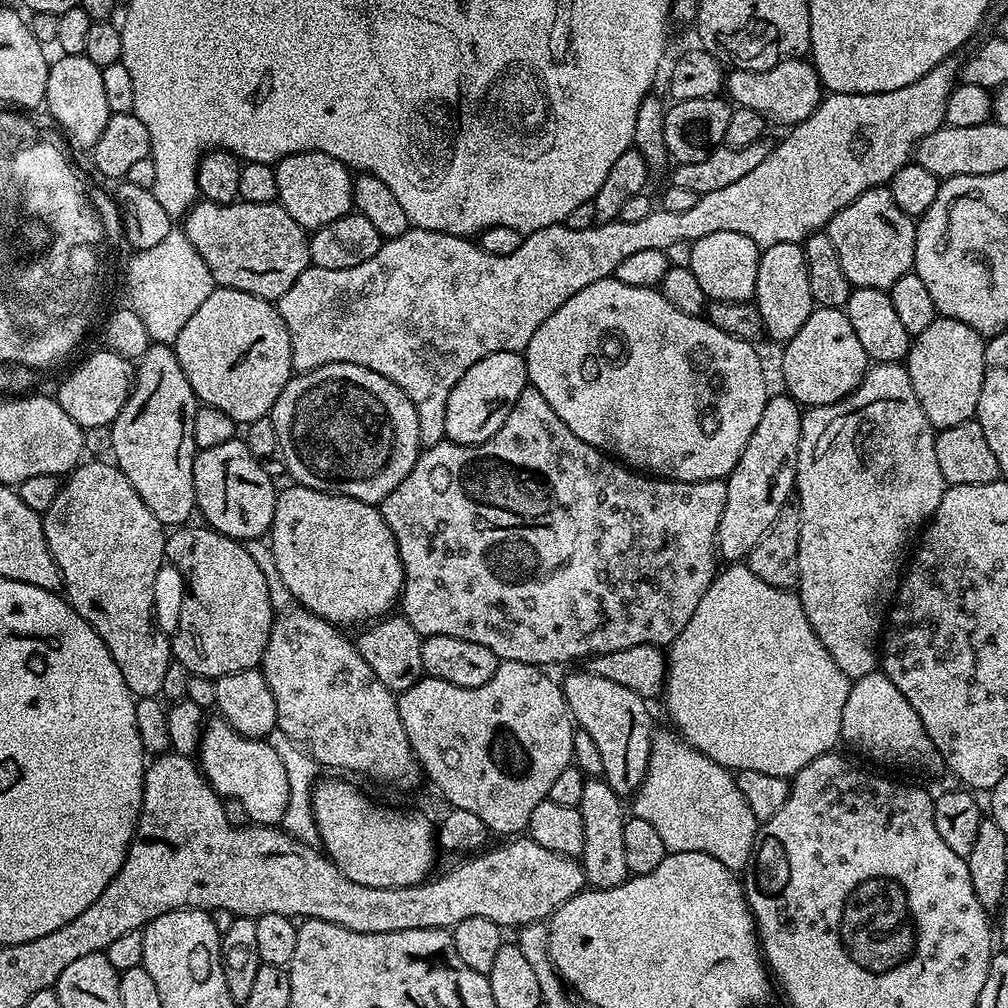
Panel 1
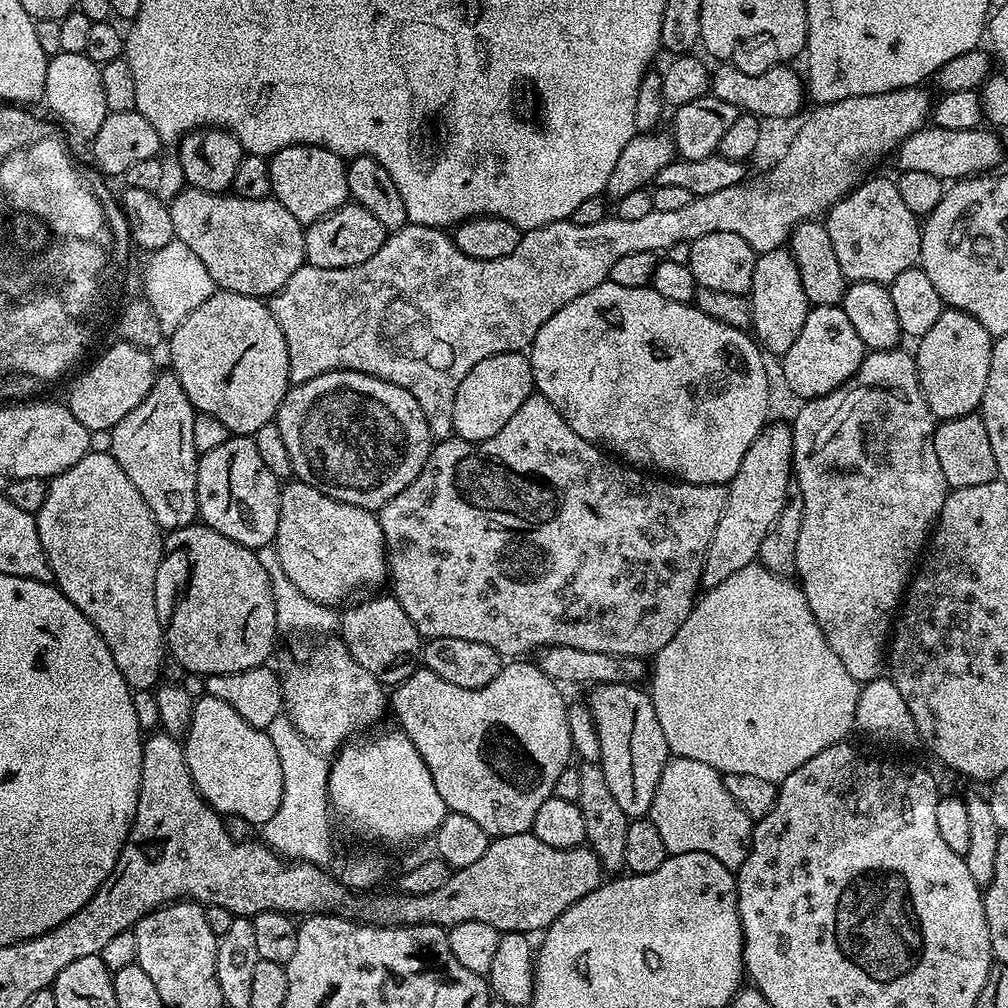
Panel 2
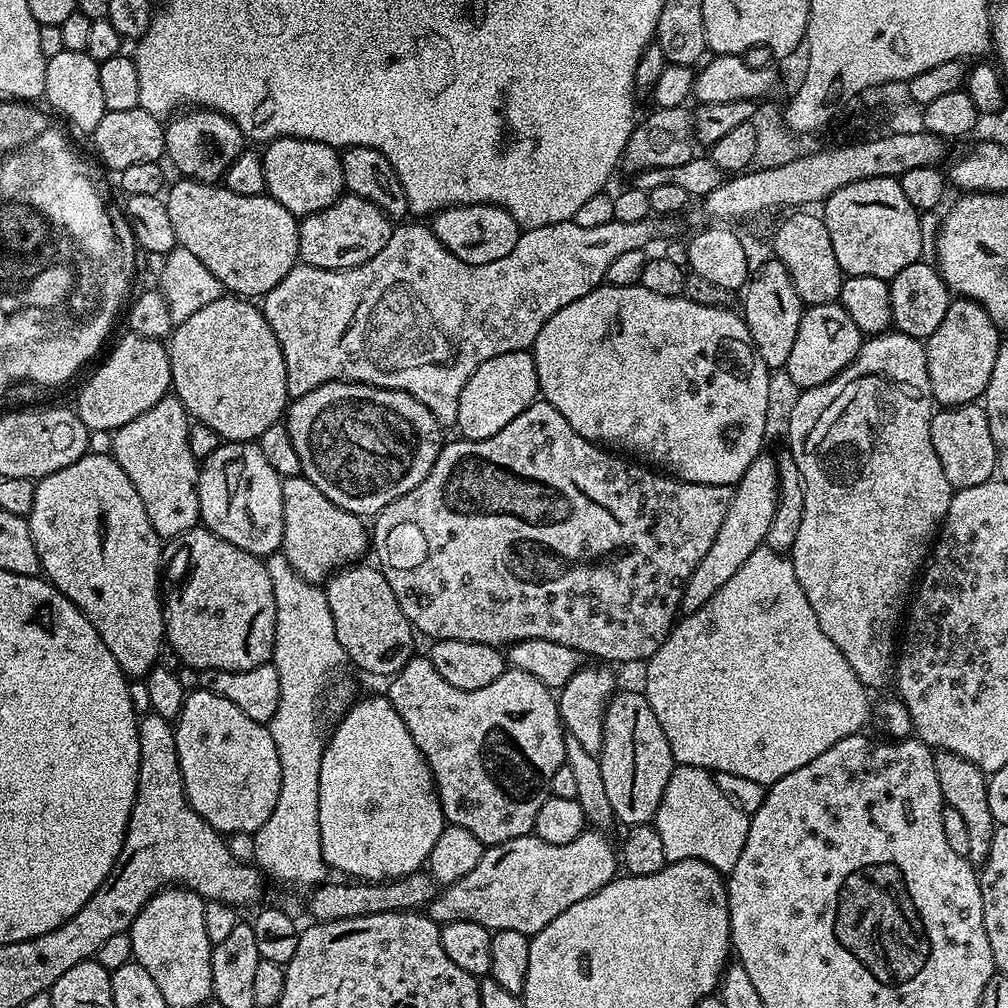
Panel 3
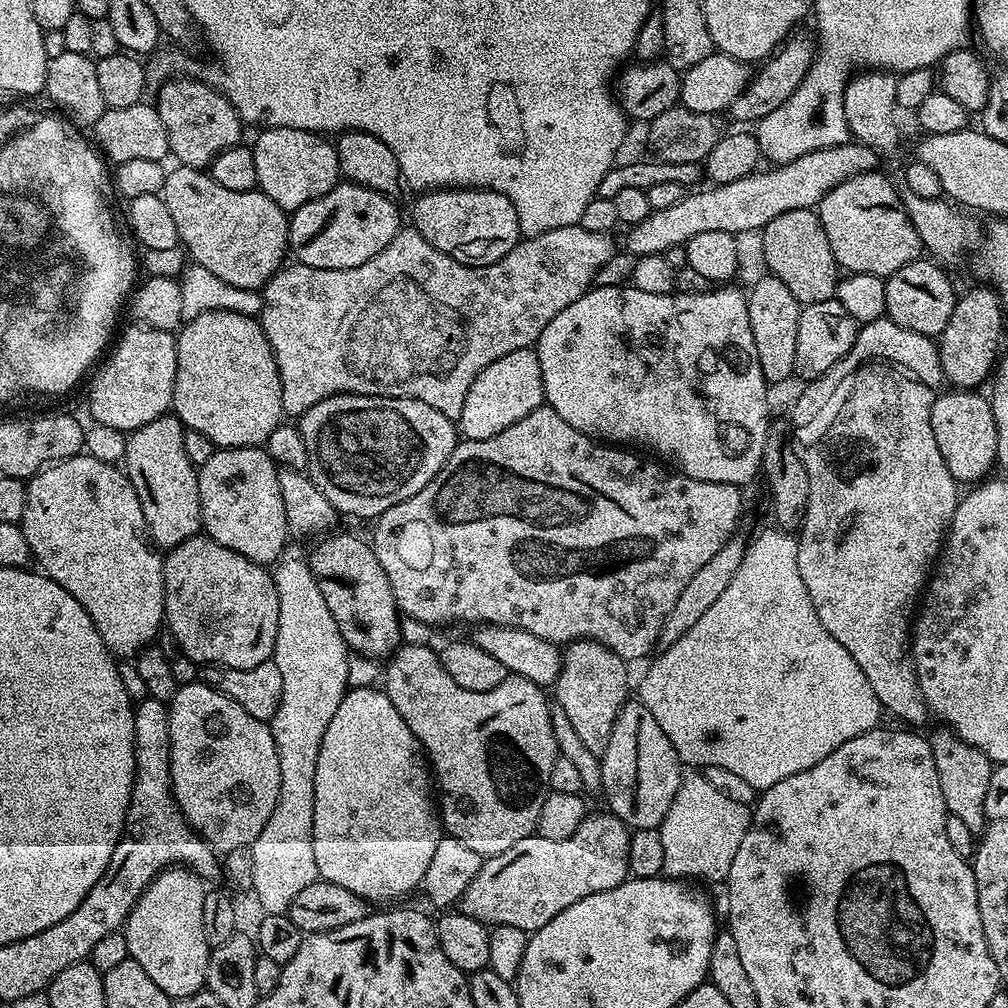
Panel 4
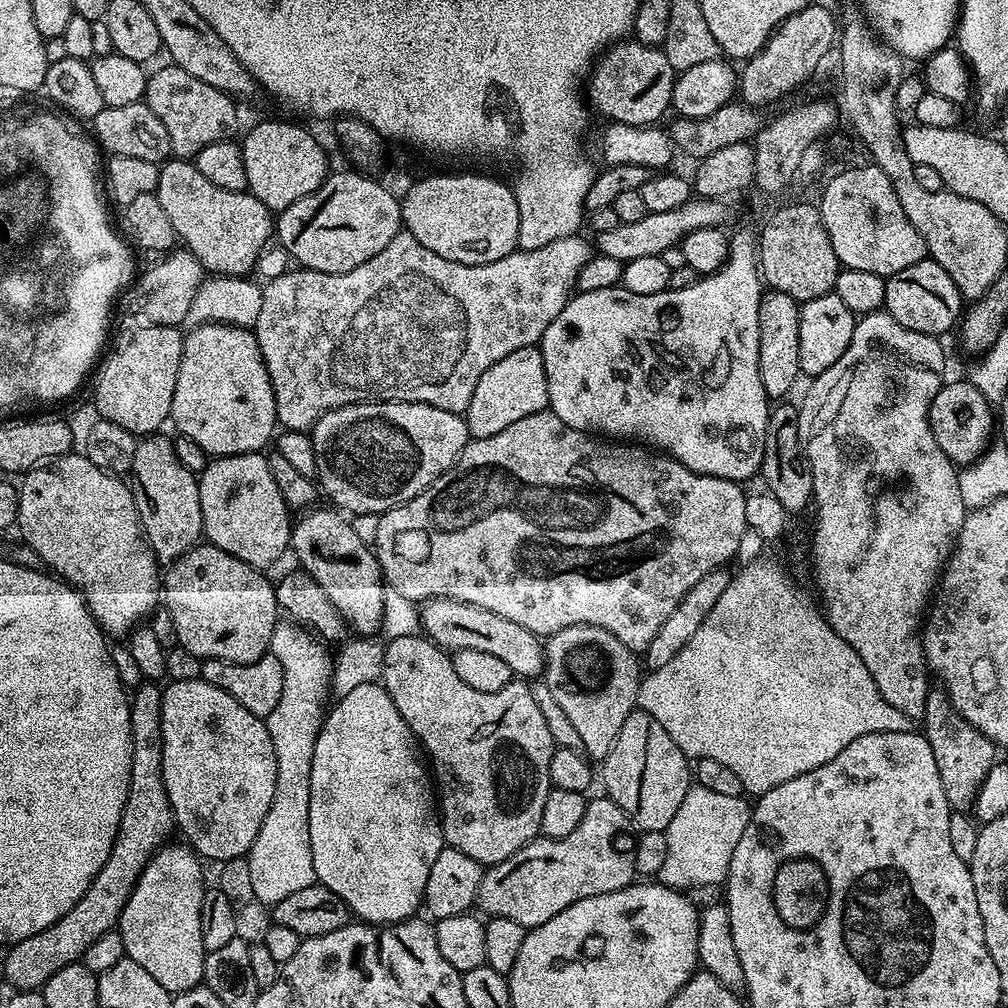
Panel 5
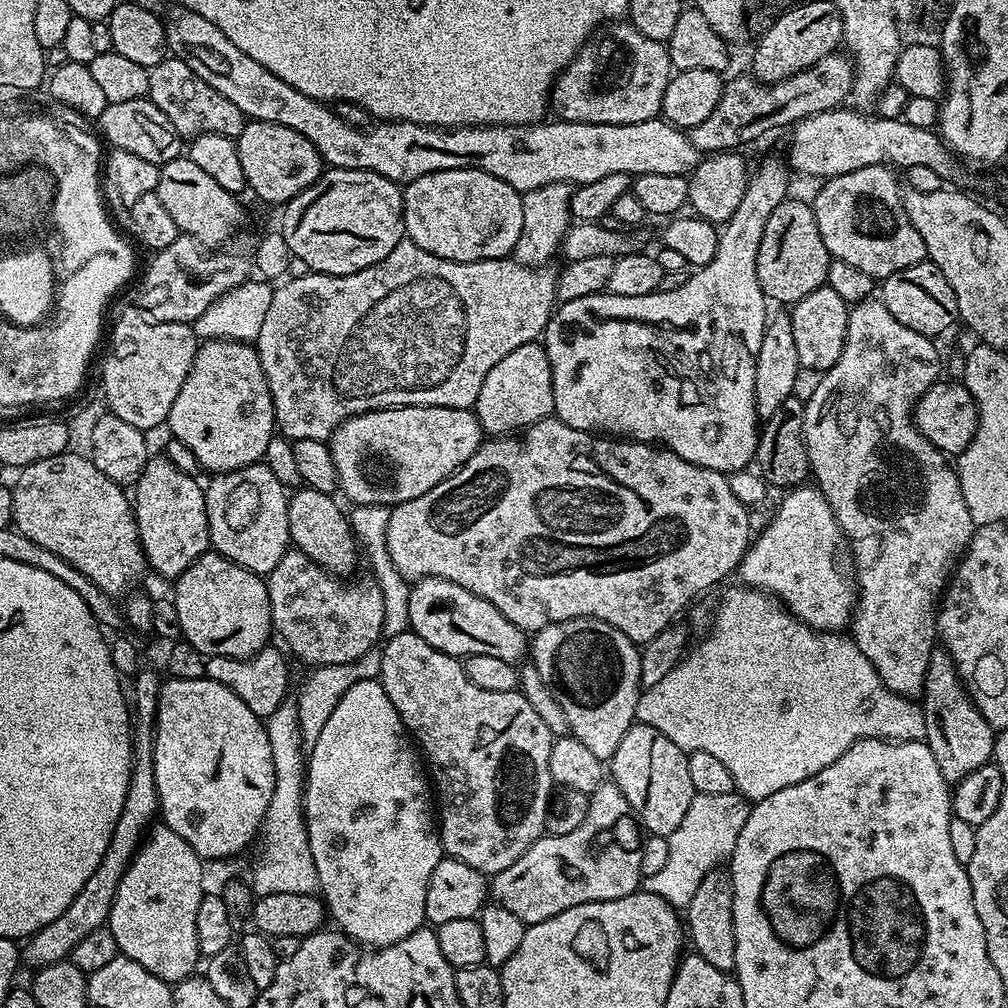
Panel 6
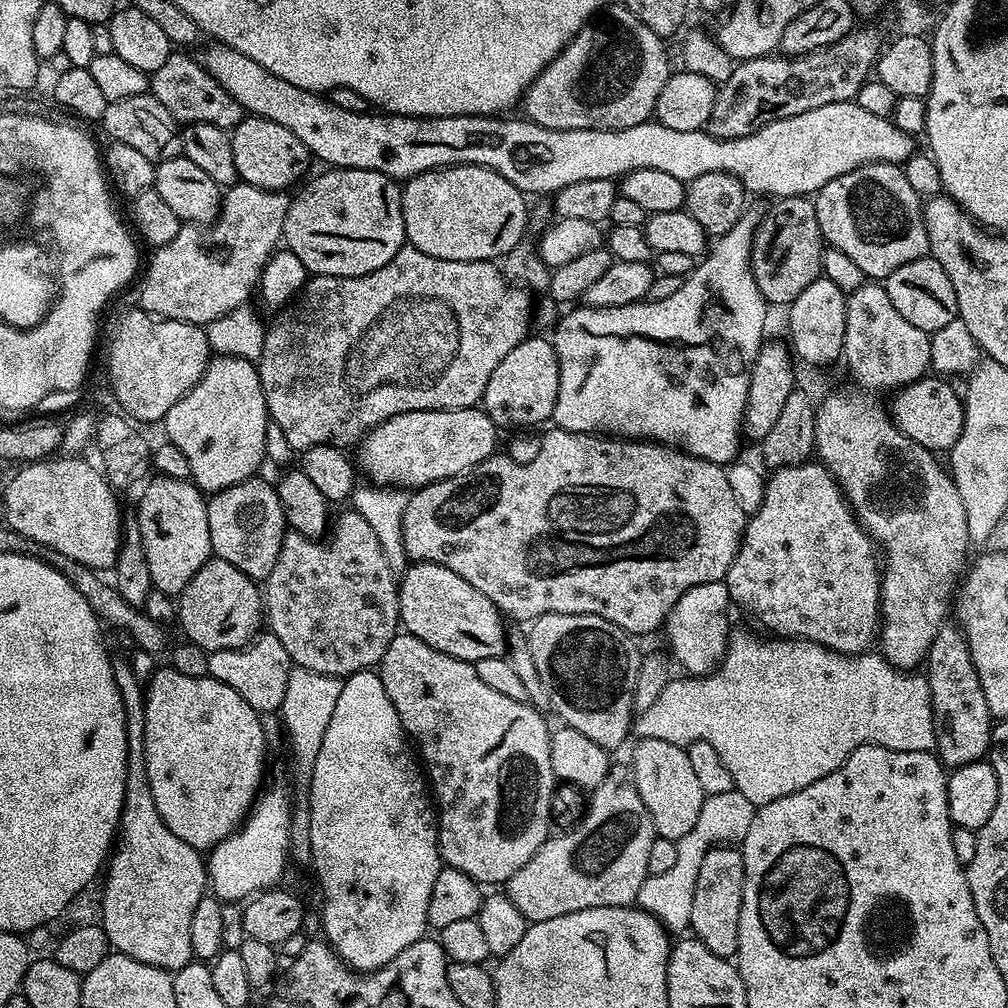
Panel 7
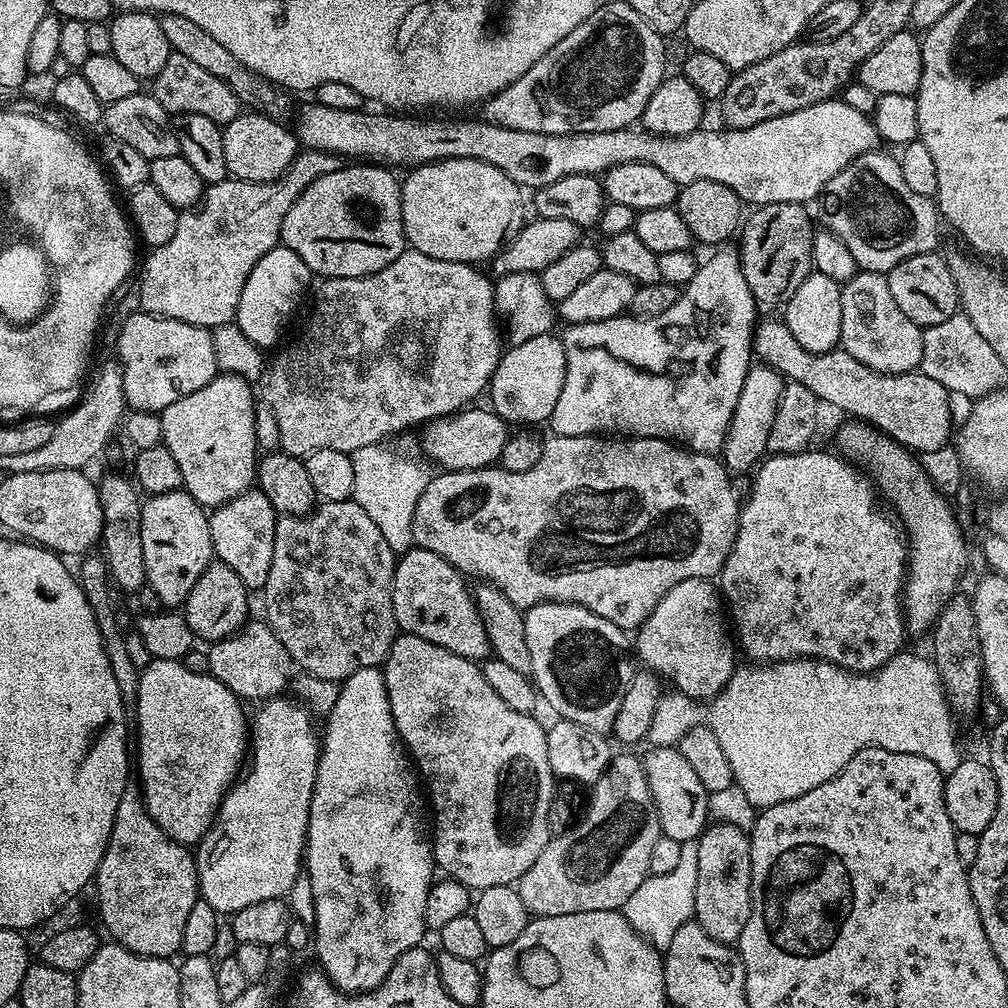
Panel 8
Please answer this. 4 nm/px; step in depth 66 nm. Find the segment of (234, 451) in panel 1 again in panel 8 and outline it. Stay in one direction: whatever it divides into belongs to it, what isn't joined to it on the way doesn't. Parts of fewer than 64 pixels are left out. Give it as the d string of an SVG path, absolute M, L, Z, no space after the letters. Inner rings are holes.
M258 490L238 494L221 508L211 509L210 538L215 559L230 566L249 590L263 589L266 578L270 578L270 562L274 562L274 526L277 518L276 507Z

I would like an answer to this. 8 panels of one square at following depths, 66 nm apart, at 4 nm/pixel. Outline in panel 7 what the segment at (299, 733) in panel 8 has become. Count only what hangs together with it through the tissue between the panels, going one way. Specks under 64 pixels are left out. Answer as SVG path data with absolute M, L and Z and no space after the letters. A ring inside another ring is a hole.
M280 788L265 791L253 804L244 823L222 842L218 842L206 856L208 882L211 895L221 902L244 902L281 882L284 863L289 863L289 828L292 818L292 801L289 793Z

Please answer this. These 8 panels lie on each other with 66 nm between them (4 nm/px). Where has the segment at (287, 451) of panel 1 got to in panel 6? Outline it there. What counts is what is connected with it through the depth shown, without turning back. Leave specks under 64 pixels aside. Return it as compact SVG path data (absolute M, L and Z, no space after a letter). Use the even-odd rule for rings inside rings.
M420 404L414 406L406 406L405 408L379 408L373 412L363 412L357 416L349 416L346 422L342 422L332 430L332 439L327 441L330 454L334 458L334 470L338 470L338 488L348 500L352 500L353 505L357 504L383 504L385 506L395 506L418 498L422 494L426 494L426 490L430 490L434 486L438 486L438 482L442 482L450 474L454 474L461 465L465 464L470 457L476 453L484 440L484 431L476 418L475 411L467 408L443 408L442 406L426 406Z

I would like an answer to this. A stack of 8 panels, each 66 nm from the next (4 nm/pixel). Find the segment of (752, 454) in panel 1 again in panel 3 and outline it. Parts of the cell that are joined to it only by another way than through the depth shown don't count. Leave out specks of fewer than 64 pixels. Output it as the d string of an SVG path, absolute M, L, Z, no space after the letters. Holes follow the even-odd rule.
M761 454L746 466L746 474L742 474L739 484L735 485L730 510L722 522L722 530L718 530L718 538L714 538L710 550L706 550L706 558L694 566L694 574L684 587L684 593L680 599L680 612L687 614L697 612L726 582L730 582L730 577L739 570L742 562L754 554L768 539L770 522L774 522L774 510L778 506L778 490L780 489L780 479L778 478L777 457Z

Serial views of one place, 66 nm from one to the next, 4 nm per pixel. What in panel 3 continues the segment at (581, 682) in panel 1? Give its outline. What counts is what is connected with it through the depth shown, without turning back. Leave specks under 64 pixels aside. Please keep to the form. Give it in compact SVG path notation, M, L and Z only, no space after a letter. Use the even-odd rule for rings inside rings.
M617 691L608 702L608 709L604 715L604 737L600 751L600 765L602 766L602 782L606 786L606 794L610 798L612 815L624 826L647 824L655 821L656 811L662 802L662 794L666 794L666 786L670 782L670 774L678 767L672 757L670 742L666 742L666 734L662 734L662 726L650 710L650 702L643 691Z

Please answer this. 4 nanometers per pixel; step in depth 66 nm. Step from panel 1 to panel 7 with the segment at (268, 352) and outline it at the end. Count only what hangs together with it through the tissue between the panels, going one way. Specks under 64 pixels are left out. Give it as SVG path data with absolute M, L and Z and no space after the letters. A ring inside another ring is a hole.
M219 354L213 355L208 361L208 369L204 371L204 376L191 390L180 399L174 402L174 406L170 406L170 410L165 414L162 427L166 435L167 443L178 446L178 450L182 450L182 454L186 454L186 462L190 466L190 479L201 492L211 494L214 492L221 492L230 486L234 486L243 480L253 479L257 475L256 472L260 468L260 463L265 463L266 457L264 451L266 450L266 430L270 423L268 414L268 407L266 406L266 398L262 390L262 382L260 381L260 370L255 363L248 360L238 359L236 356L222 356Z

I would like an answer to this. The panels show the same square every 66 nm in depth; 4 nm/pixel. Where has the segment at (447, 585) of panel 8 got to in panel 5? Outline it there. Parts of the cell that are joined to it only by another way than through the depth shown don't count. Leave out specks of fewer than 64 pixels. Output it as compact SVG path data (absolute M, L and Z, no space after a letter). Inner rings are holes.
M437 596L436 599L427 601L420 608L420 623L423 635L439 648L452 652L482 650L495 654L520 678L539 677L544 671L544 646L541 637L526 630L526 626L518 626L518 622L510 622L510 618L502 618L502 614L482 610L482 606Z

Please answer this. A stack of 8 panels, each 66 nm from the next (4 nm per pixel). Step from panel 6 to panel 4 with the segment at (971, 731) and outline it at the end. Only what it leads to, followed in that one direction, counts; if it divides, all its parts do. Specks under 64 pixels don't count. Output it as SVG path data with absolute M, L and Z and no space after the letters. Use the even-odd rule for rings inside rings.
M940 730L930 736L932 753L934 754L934 770L938 770L938 786L942 786L944 805L948 807L948 815L962 818L974 834L983 833L986 827L984 807L986 806L986 790L990 783L990 774L994 761L982 750L967 744L951 730Z

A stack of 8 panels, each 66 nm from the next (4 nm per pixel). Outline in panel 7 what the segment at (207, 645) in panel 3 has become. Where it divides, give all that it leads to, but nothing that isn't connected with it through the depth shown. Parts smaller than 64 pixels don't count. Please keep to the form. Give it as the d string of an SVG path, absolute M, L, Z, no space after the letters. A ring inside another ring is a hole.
M215 558L205 562L178 597L178 624L184 627L184 636L208 653L243 648L261 631L263 612L257 581L242 574L238 566Z

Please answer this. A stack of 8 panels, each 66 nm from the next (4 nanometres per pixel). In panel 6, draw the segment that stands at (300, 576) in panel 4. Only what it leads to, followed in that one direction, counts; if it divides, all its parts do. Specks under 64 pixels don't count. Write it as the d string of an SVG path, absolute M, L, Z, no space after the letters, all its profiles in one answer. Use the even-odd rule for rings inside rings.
M285 701L265 721L271 756L274 758L275 784L270 806L262 825L264 852L250 880L257 897L272 894L316 894L320 889L318 870L310 854L307 821L304 819L304 786L307 777L306 754L298 718L297 705Z

